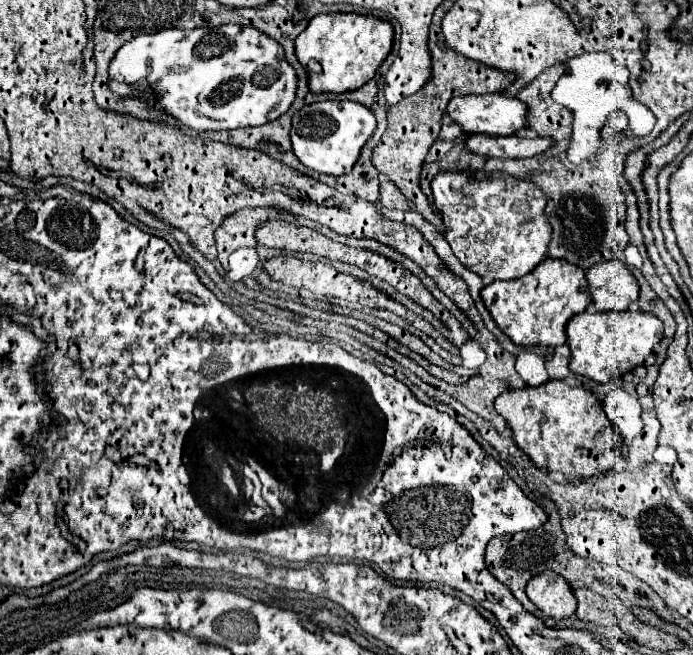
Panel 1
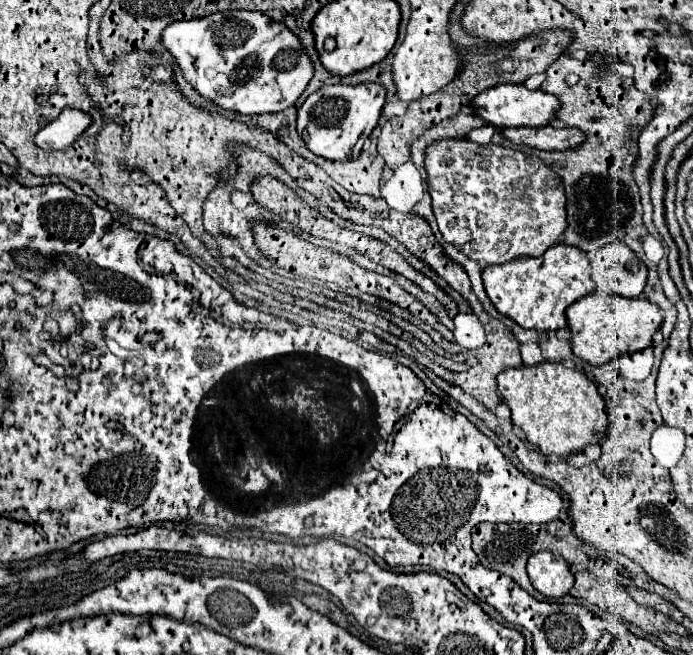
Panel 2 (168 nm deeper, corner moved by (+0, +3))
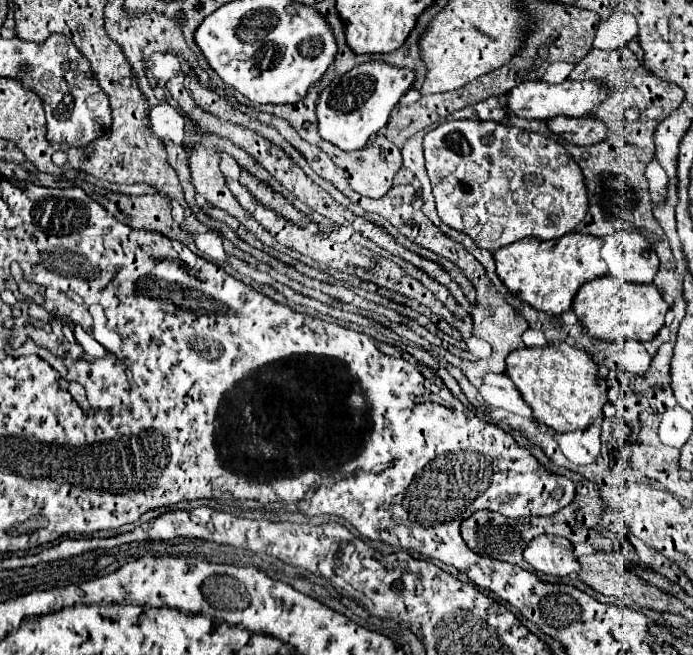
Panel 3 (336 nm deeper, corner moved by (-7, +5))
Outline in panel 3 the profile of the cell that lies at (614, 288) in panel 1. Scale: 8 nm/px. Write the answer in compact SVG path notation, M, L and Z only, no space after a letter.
M621 229L605 237L601 255L609 267L609 275L627 279L629 283L651 283L659 269L655 249L637 231Z

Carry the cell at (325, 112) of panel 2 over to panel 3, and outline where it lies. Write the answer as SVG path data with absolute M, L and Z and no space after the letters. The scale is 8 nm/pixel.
M367 61L353 67L349 73L341 75L321 91L321 99L317 103L321 137L343 151L357 151L365 147L369 137L387 125L389 113L411 89L413 81L413 69L393 67L383 61Z

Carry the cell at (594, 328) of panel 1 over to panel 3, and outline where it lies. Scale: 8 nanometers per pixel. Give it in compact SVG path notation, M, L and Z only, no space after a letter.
M605 275L587 281L575 295L571 309L577 313L579 321L591 337L605 341L651 341L663 327L669 305L653 283L627 283L623 279L613 279L611 275Z

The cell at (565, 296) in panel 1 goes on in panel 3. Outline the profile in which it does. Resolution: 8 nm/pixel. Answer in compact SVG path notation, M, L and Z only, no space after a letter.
M577 231L549 241L525 237L495 251L497 275L507 285L507 289L521 301L533 305L539 311L561 315L571 309L573 297L585 281L607 275L607 265L601 259L601 245L601 237Z

